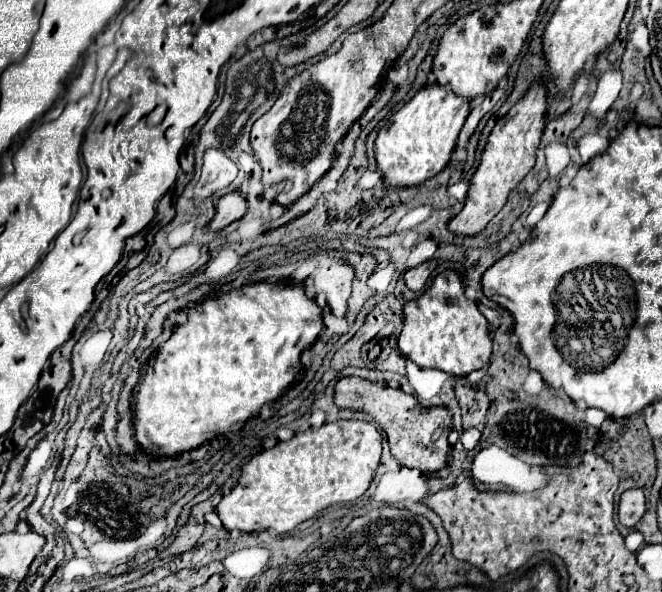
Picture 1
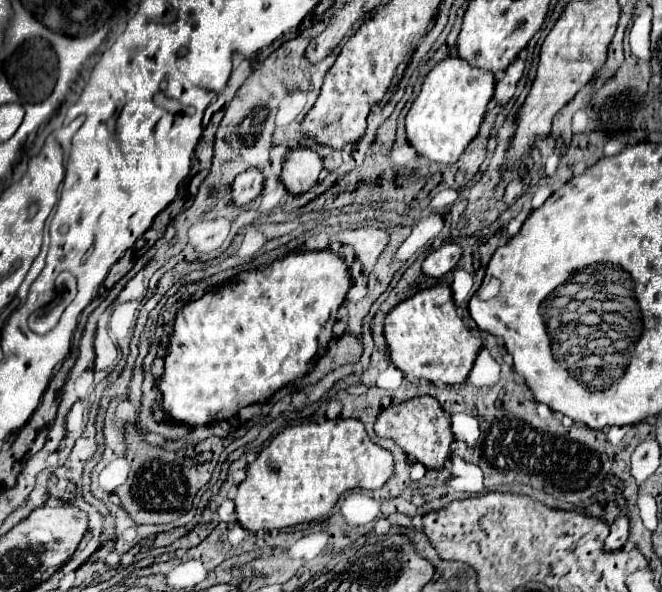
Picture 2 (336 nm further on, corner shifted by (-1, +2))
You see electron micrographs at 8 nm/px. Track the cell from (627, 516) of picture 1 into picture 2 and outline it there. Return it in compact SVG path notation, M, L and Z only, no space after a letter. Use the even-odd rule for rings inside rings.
M618 516L614 520L614 524L610 526L610 536L606 538L604 548L606 550L618 550L626 544L628 540L628 532L630 532L630 518L628 516Z

